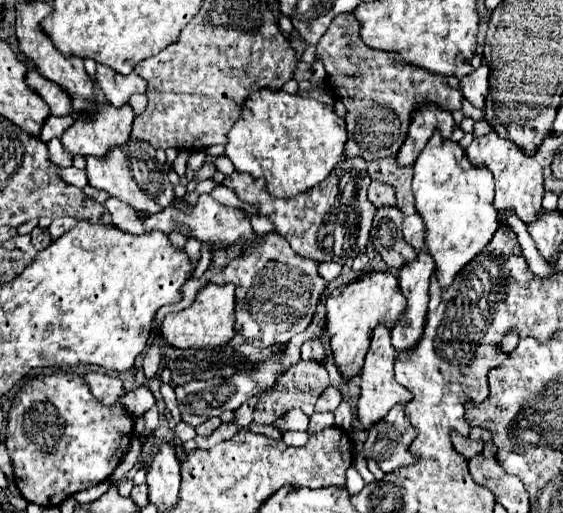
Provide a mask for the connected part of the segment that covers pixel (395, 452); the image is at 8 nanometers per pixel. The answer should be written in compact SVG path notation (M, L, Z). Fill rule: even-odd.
M394 405L388 417L372 427L374 429L368 431L368 439L362 447L362 455L366 459L374 459L384 473L396 471L398 467L414 461L408 447L416 437L416 429L408 425L404 405Z

